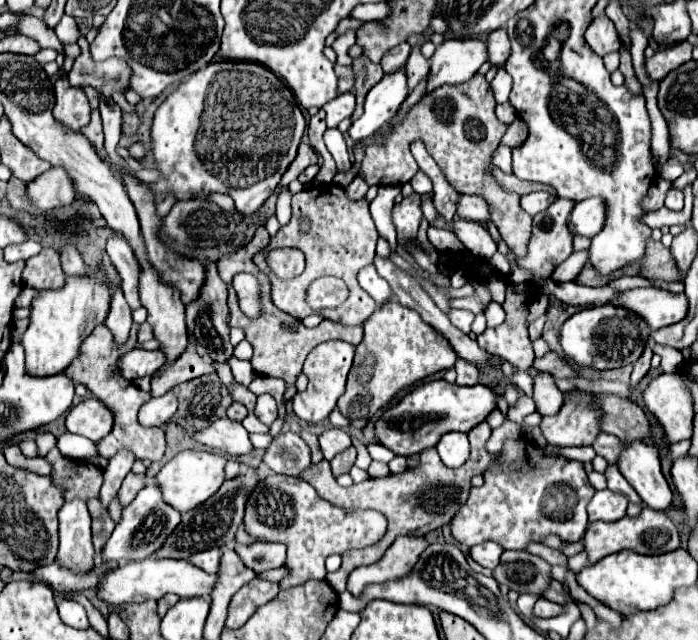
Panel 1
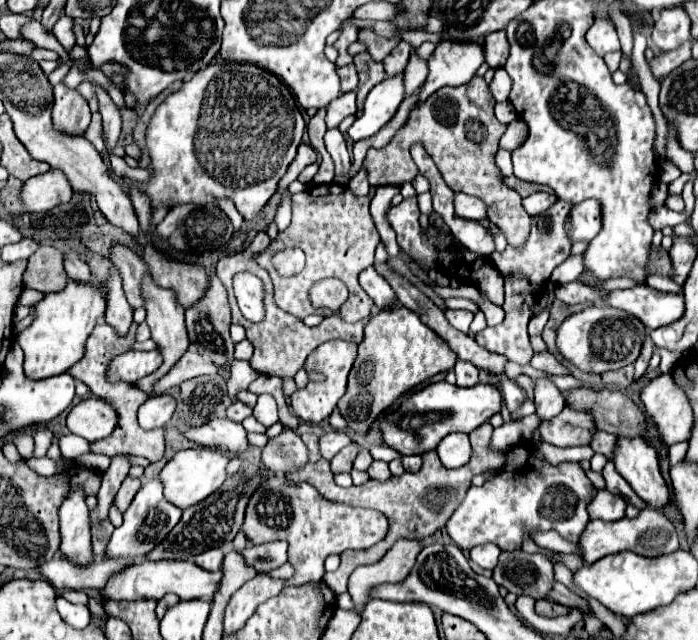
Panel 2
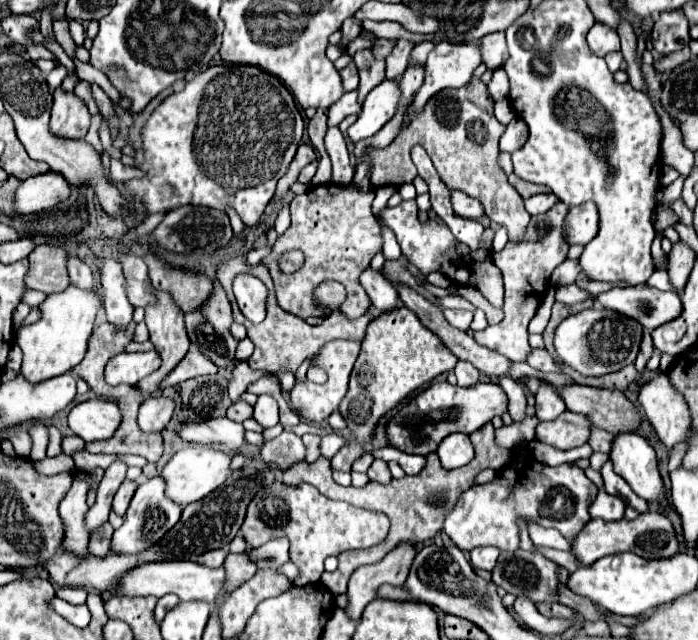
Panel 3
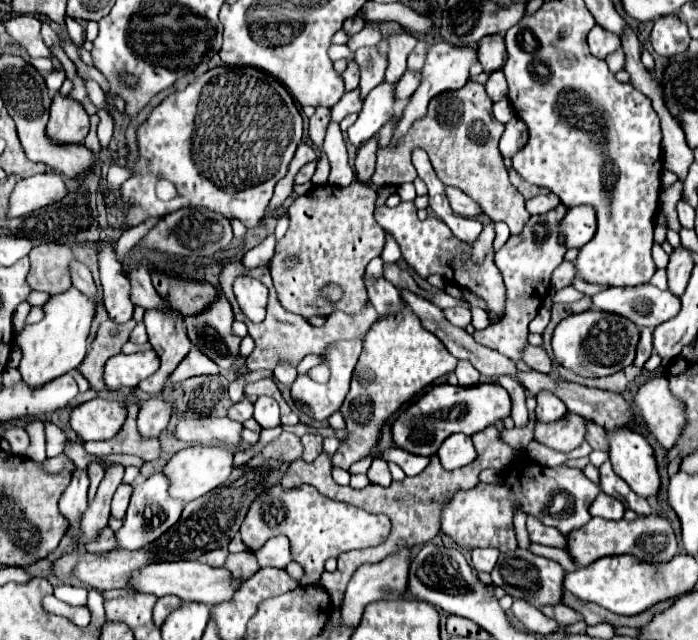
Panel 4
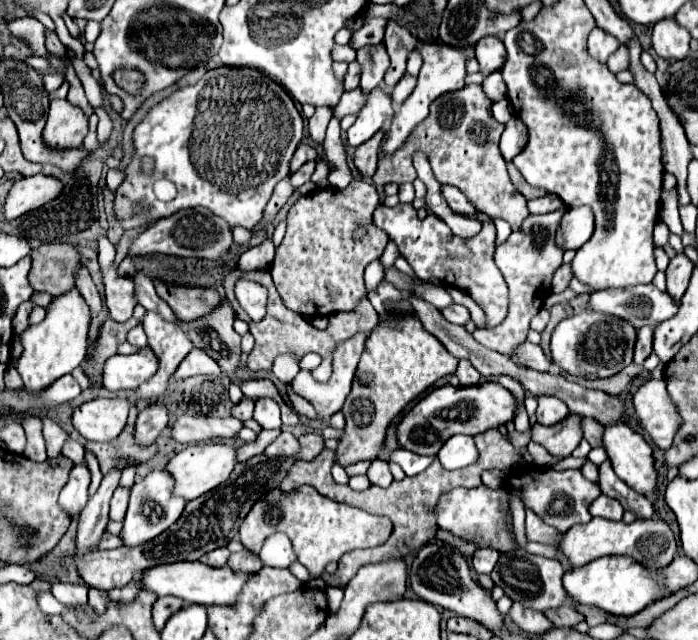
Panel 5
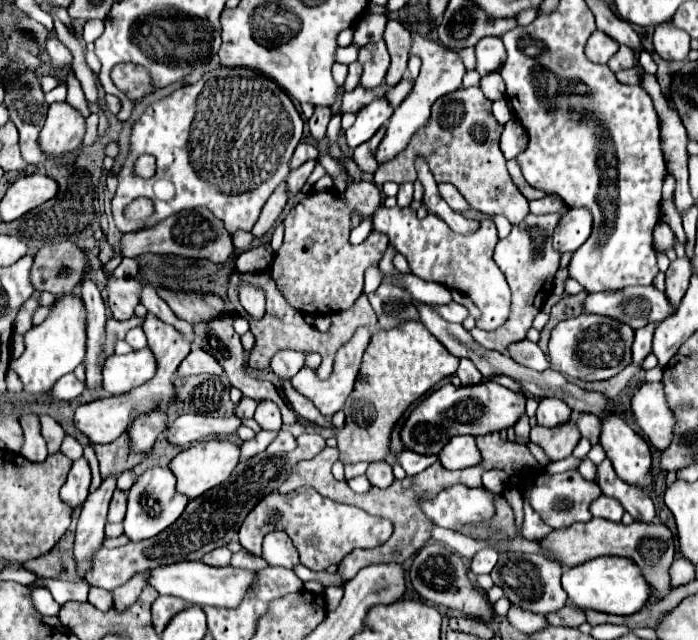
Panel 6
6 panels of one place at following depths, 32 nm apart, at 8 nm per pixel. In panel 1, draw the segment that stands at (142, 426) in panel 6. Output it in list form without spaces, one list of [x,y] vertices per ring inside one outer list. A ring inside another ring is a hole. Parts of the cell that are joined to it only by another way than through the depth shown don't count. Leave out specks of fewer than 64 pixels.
[[[172,392],[160,396],[160,398],[154,398],[154,400],[148,400],[140,412],[138,412],[138,420],[140,424],[144,424],[146,428],[152,428],[152,426],[164,426],[166,422],[170,422],[170,418],[174,416],[176,412],[176,396]]]

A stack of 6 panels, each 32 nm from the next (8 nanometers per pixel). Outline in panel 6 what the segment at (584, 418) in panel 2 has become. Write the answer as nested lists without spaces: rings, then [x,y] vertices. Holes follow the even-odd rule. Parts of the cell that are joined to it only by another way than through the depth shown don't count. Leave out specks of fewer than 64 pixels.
[[[568,422],[564,426],[552,428],[552,430],[536,426],[530,432],[530,442],[538,444],[552,462],[568,458],[572,454],[574,446],[578,444],[578,440],[580,440],[580,432],[574,422]]]

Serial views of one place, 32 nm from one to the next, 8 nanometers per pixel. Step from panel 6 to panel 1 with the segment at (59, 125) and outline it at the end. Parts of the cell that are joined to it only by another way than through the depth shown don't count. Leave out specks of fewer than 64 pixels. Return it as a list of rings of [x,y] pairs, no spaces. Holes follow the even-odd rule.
[[[60,78],[54,84],[54,118],[62,126],[70,128],[72,132],[80,132],[90,122],[90,106],[88,98],[80,88],[72,88],[66,78]]]

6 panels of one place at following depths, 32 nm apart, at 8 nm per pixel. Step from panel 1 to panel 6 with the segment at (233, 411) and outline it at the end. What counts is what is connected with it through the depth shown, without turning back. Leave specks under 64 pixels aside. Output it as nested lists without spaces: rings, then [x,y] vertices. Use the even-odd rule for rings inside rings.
[[[242,398],[240,400],[240,404],[236,406],[236,416],[238,418],[252,418],[254,416],[254,410],[256,410],[256,406],[258,406],[258,402],[256,400],[252,400],[252,398]]]

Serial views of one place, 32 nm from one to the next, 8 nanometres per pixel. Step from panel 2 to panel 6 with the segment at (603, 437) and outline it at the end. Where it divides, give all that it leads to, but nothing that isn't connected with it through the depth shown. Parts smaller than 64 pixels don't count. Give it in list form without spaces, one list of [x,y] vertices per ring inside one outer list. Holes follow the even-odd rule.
[[[576,414],[574,422],[584,438],[588,438],[592,444],[598,444],[600,438],[600,418],[594,414]]]

